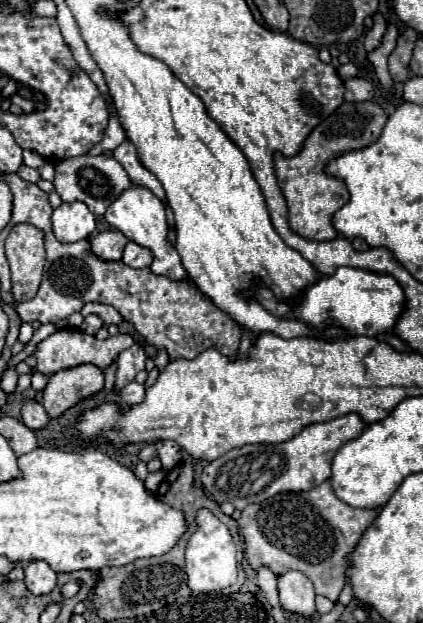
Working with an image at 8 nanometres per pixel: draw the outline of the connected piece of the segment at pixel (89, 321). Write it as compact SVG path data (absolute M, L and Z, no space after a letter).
M88 316L88 318L84 320L84 324L80 326L80 330L86 332L86 334L90 334L90 336L94 336L100 328L102 328L102 320L100 320L98 316Z

